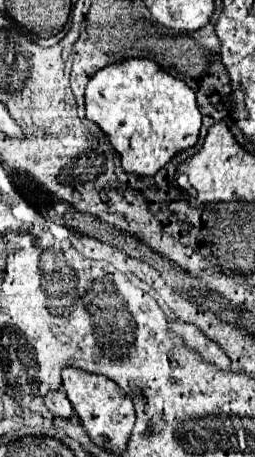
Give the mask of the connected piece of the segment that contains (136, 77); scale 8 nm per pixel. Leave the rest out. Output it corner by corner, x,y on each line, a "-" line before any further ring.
125,59
121,65
109,65
97,71
85,89
85,117
99,125
103,135
111,141
121,157
123,171
137,177
153,177
175,155
193,147
201,129
201,113
193,89
149,59

